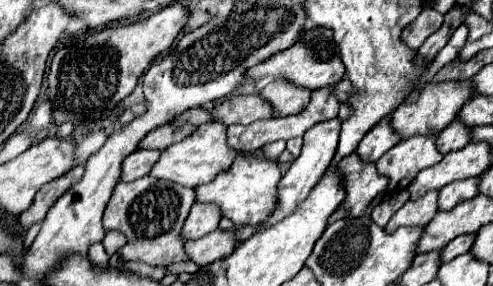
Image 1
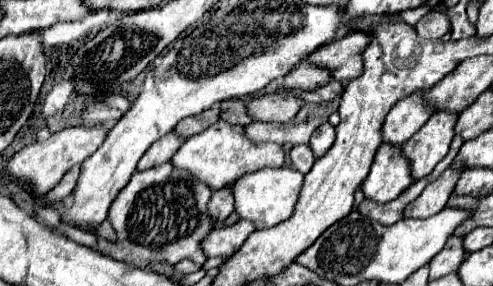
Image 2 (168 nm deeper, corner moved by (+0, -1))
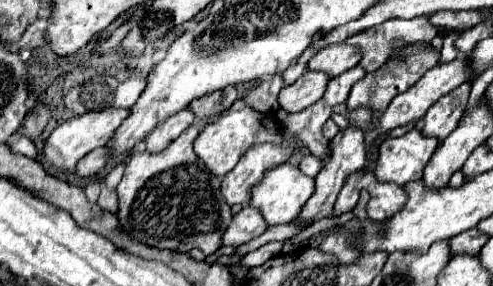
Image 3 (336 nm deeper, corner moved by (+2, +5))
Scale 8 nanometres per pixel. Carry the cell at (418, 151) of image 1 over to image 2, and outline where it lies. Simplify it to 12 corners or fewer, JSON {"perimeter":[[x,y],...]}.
{"perimeter":[[434,112],[402,144],[412,180],[448,154],[458,116]]}

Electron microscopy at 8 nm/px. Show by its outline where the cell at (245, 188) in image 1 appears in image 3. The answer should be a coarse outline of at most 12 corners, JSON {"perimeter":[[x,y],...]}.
{"perimeter":[[286,162],[254,186],[250,206],[268,226],[290,224],[314,178]]}

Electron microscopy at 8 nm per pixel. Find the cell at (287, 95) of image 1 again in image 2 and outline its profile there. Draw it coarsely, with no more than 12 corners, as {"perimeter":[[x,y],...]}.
{"perimeter":[[300,62],[284,76],[284,90],[316,90],[324,68]]}

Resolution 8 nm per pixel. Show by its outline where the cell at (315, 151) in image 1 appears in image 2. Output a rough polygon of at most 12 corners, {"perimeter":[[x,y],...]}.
{"perimeter":[[322,124],[310,138],[310,148],[320,158],[334,144],[336,130]]}

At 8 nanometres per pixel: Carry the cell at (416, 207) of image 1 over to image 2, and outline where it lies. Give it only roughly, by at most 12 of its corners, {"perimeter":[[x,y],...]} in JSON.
{"perimeter":[[448,168],[404,210],[428,218],[446,206],[462,170]]}

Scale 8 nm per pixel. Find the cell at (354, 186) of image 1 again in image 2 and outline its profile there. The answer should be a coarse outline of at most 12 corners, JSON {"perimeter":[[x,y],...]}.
{"perimeter":[[382,144],[362,182],[368,200],[394,200],[414,180],[400,148]]}

